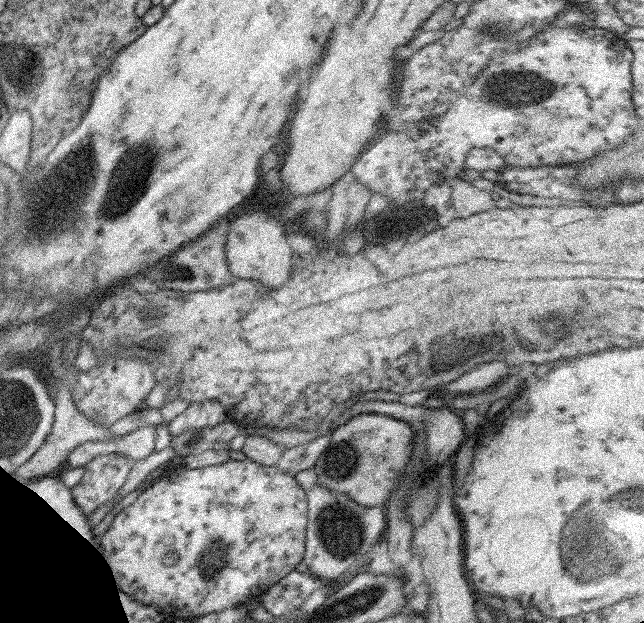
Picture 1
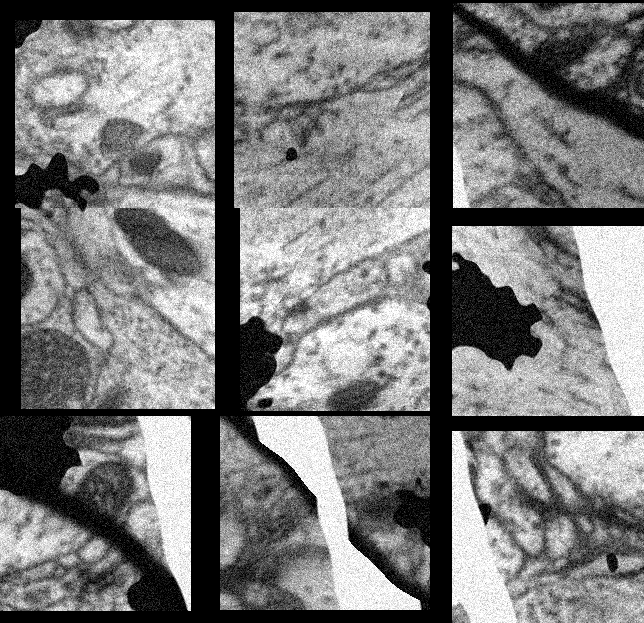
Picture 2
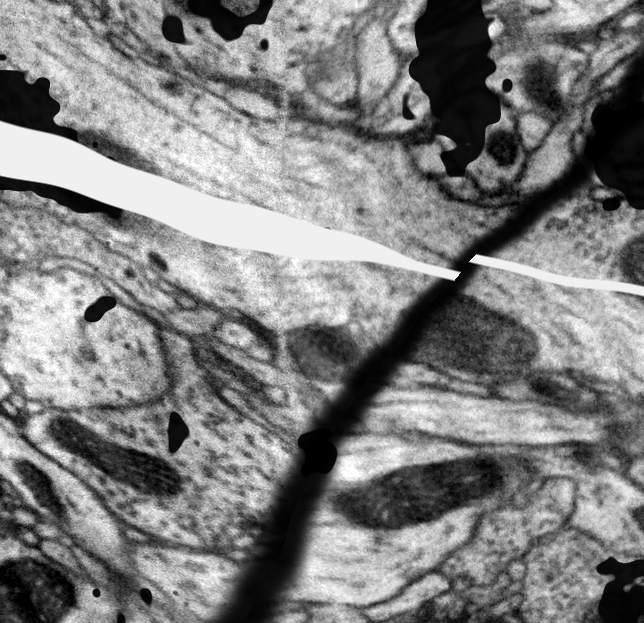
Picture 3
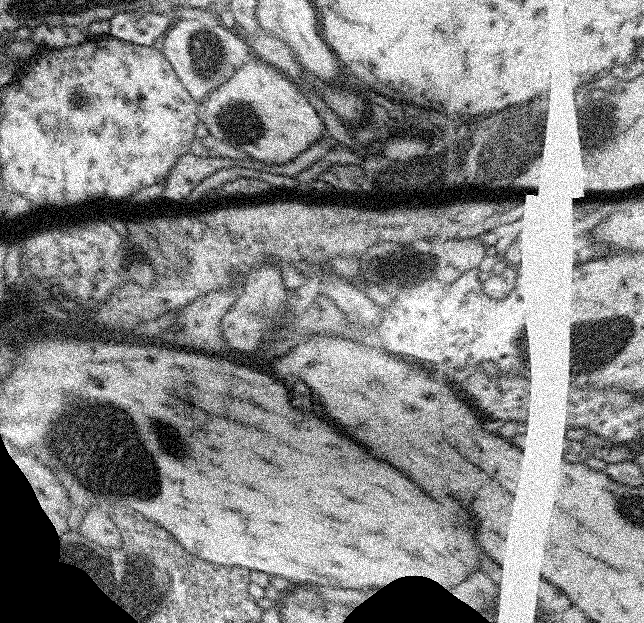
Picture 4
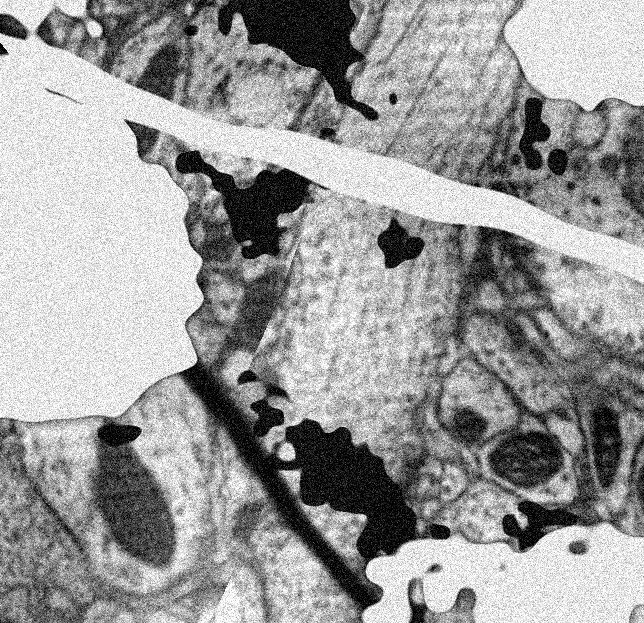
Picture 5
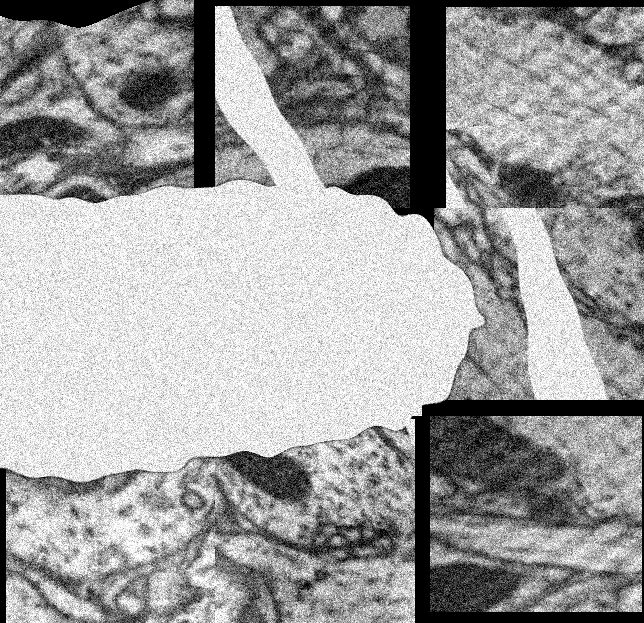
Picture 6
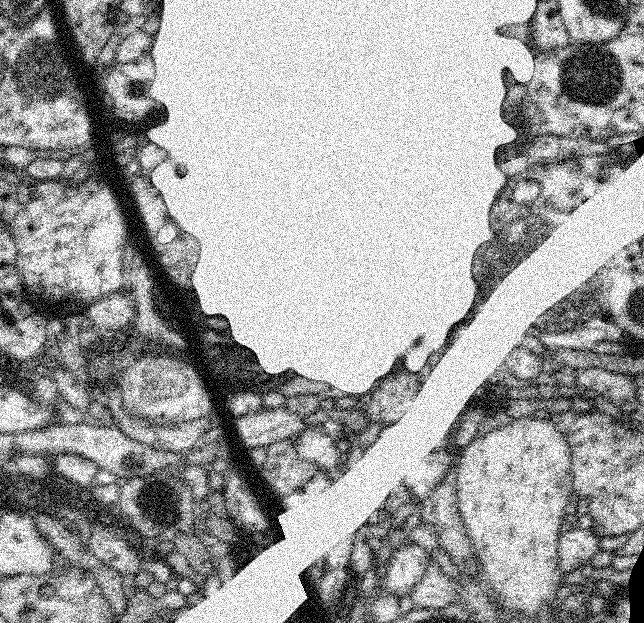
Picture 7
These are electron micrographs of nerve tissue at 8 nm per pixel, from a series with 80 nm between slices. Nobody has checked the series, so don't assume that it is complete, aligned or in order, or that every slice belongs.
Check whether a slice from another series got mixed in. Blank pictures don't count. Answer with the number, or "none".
7

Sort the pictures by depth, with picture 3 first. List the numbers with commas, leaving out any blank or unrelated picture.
3, 6, 5, 2, 1, 4

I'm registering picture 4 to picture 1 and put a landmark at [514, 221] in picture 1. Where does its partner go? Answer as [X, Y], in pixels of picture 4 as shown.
[497, 215]

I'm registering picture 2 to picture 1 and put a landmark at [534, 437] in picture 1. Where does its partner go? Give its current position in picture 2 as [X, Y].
[642, 484]

